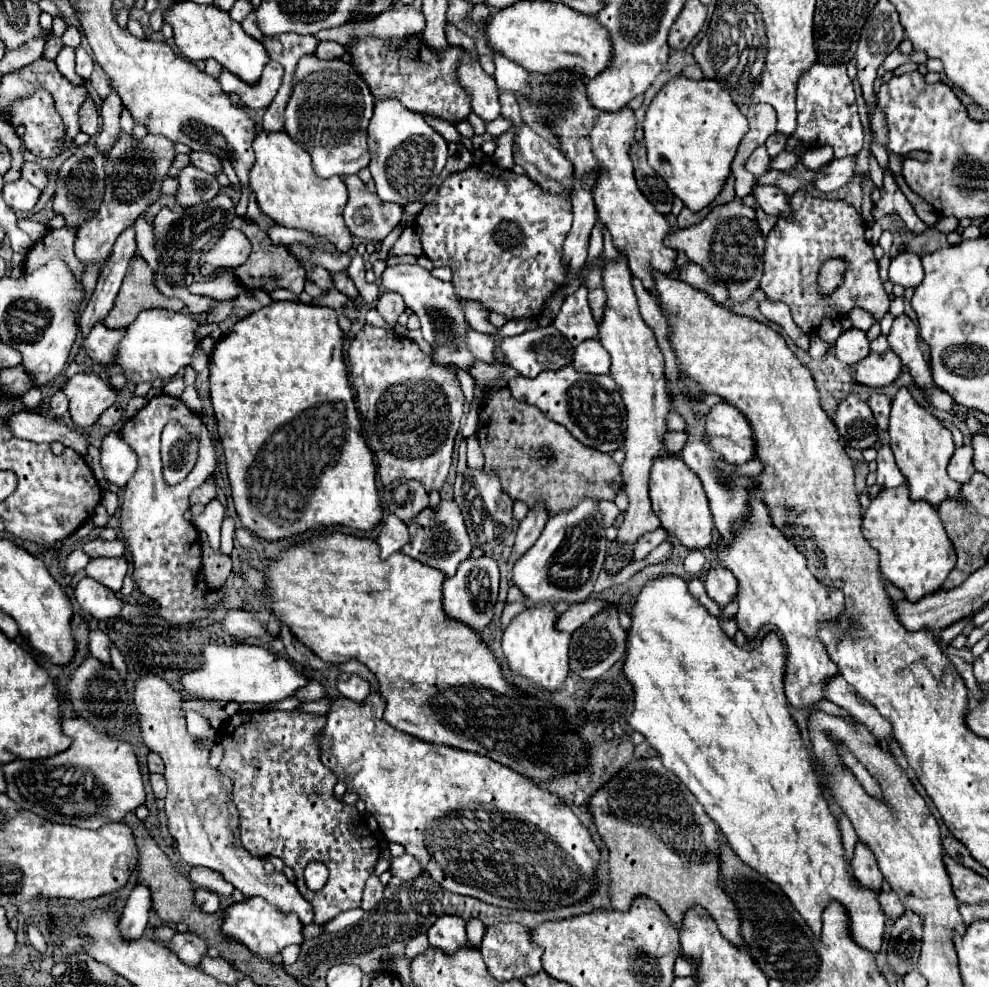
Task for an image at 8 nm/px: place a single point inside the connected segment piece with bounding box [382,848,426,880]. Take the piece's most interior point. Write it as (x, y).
(406, 867)

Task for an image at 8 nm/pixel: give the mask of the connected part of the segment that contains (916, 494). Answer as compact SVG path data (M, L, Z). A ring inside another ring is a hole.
M900 388L892 400L888 434L896 464L908 480L912 500L926 500L932 506L940 506L944 500L962 500L962 484L952 480L946 472L946 466L954 454L952 432L946 430L926 408L918 406L906 388Z

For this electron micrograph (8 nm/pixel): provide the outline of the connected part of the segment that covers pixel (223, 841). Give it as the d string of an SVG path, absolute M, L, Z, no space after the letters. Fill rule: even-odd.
M140 676L136 678L134 704L140 716L142 738L146 746L164 760L164 778L168 784L168 796L164 802L168 830L178 844L180 856L190 866L206 866L216 870L230 882L236 890L248 896L262 896L268 902L280 906L284 912L296 912L302 924L314 921L313 907L292 882L286 880L282 872L266 872L264 878L264 858L254 858L244 852L238 832L238 814L232 802L232 782L228 776L222 776L218 768L208 764L210 752L204 744L190 736L186 730L186 716L182 714L182 692L174 690L160 676Z

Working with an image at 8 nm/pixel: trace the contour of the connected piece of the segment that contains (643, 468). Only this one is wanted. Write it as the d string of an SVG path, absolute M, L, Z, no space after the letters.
M618 256L616 264L606 262L602 280L604 280L604 290L606 290L608 300L606 300L604 318L598 328L598 338L602 346L610 352L610 358L612 358L610 376L622 388L622 398L628 408L628 432L626 432L626 442L624 442L626 460L622 464L622 476L624 476L624 492L630 498L630 506L624 512L624 522L620 526L618 540L622 542L624 550L632 550L638 536L660 528L660 520L650 508L648 474L650 474L652 458L658 452L666 450L662 438L666 434L666 416L672 410L672 400L666 392L664 356L656 344L654 332L644 324L638 312L638 304L636 304L636 296L632 288L632 276L630 276L626 258Z

